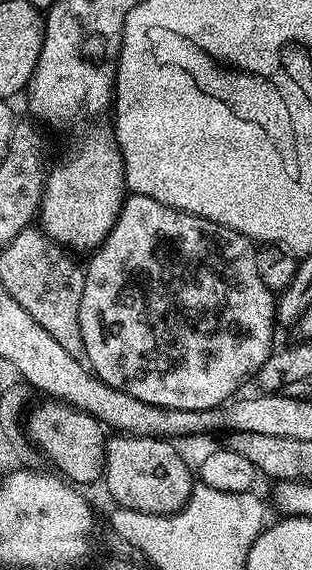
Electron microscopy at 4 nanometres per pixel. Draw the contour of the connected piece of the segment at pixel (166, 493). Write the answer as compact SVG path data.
M116 436L104 444L104 476L103 485L108 485L108 494L117 507L134 509L138 512L154 514L172 514L183 509L191 496L194 485L194 474L188 471L184 458L175 450L173 443L159 438L133 438L131 436Z

